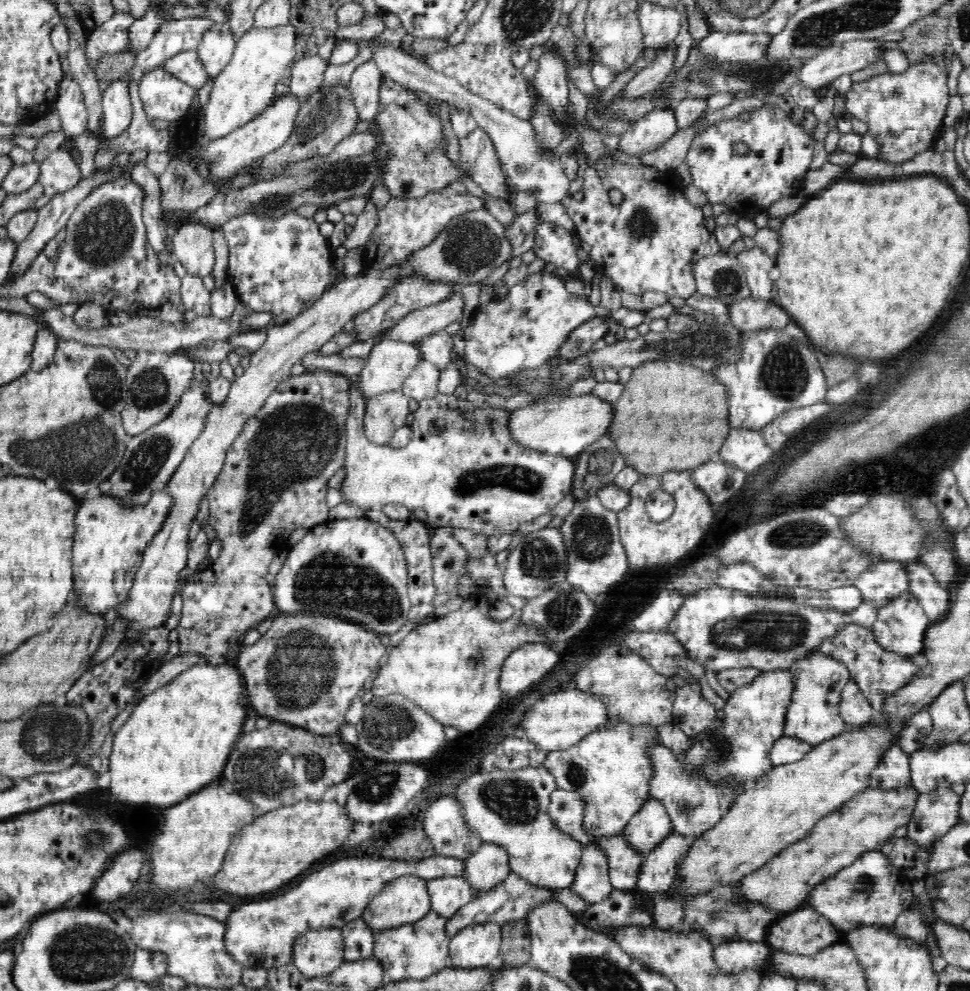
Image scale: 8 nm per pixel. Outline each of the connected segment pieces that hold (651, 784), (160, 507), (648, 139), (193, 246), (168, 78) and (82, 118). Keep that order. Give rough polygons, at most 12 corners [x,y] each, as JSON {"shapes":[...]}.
{"shapes":[[[661,741],[650,759],[650,797],[674,830],[697,838],[721,818],[710,782],[691,778]],[[102,492],[78,507],[74,588],[128,596],[175,494]],[[673,109],[645,114],[619,136],[618,149],[640,157],[678,130]],[[185,221],[173,236],[174,258],[188,275],[214,266],[214,229]],[[164,65],[145,71],[138,93],[149,120],[183,116],[198,90]],[[71,74],[57,91],[61,130],[74,139],[89,130],[82,89]]]}

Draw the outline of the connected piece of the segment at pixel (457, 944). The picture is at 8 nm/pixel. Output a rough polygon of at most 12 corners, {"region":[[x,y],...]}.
{"region":[[488,921],[449,943],[453,967],[499,959],[502,926]]}

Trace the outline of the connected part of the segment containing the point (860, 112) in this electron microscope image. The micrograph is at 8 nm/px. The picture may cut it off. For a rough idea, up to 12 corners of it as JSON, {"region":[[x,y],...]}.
{"region":[[934,59],[853,83],[844,116],[877,160],[902,164],[942,137],[947,76]]}

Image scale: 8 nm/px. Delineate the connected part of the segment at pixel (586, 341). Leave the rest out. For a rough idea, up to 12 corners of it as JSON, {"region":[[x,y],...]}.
{"region":[[597,316],[570,334],[560,358],[587,353],[609,332],[607,320]]}

